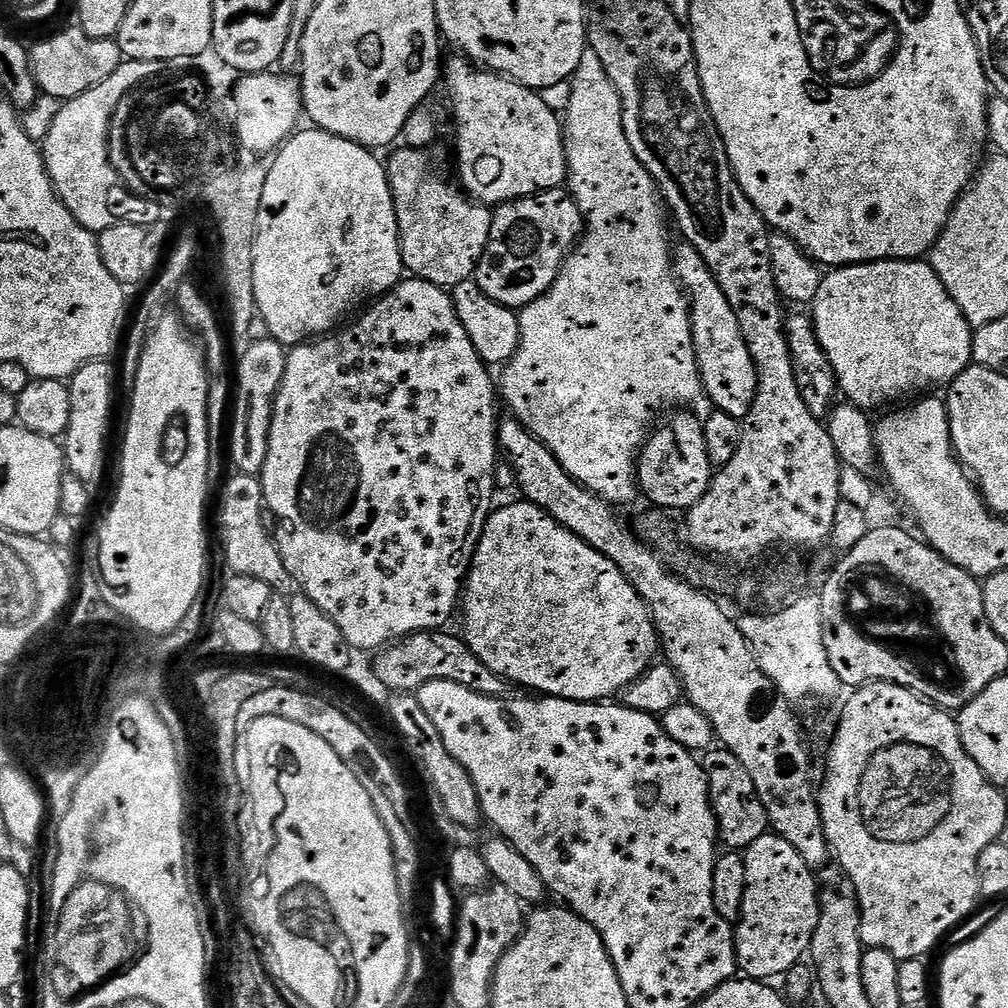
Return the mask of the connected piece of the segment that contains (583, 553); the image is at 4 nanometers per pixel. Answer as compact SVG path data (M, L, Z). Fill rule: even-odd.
M523 498L517 500L517 504L497 507L483 521L462 589L462 639L494 674L513 685L521 684L533 688L533 693L563 700L611 701L657 659L656 623L644 600L611 558L566 530L543 508Z

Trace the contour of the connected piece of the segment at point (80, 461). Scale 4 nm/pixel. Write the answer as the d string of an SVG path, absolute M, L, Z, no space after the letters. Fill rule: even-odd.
M92 360L83 364L70 378L72 409L68 431L62 437L62 451L67 471L77 476L83 484L95 486L104 476L104 463L108 460L108 427L112 424L112 395L116 392L116 372L108 360Z

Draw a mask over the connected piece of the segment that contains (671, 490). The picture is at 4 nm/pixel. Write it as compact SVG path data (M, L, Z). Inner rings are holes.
M680 410L665 428L657 427L640 449L636 465L636 478L642 496L660 510L681 508L687 510L702 502L712 484L714 466L706 452L706 438L701 417L691 416L691 411Z

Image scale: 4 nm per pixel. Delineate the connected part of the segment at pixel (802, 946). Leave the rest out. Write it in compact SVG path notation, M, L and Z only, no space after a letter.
M769 834L758 838L746 850L749 857L756 856L757 864L746 863L746 898L742 902L740 919L734 928L736 941L736 967L747 979L761 982L772 982L775 976L783 977L791 971L796 964L801 963L809 955L814 938L814 930L818 930L818 918L820 917L820 898L818 884L813 869L786 842L786 838L775 834Z

